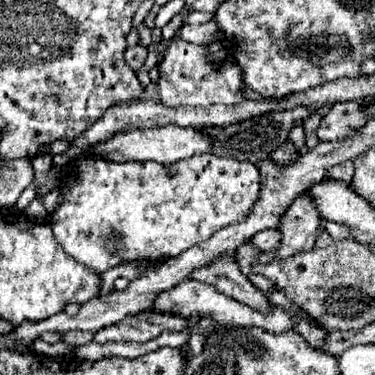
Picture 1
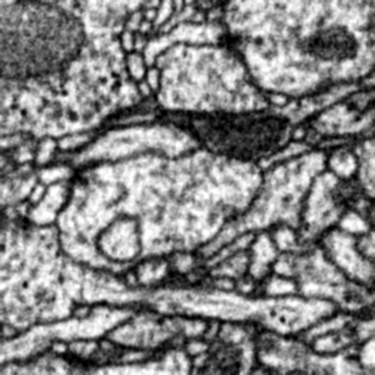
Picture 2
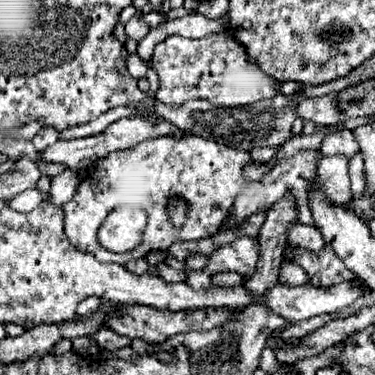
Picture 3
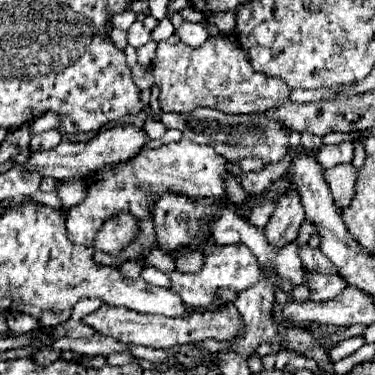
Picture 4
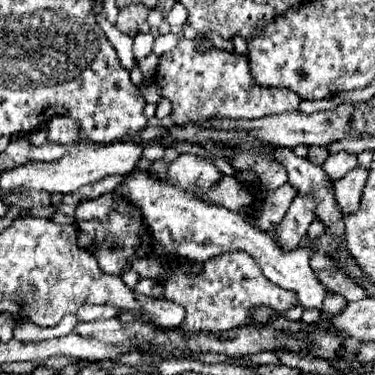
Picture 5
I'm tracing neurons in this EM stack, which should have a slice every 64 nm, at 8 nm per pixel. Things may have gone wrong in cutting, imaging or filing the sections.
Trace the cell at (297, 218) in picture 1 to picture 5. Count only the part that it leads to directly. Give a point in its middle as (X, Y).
(349, 190)

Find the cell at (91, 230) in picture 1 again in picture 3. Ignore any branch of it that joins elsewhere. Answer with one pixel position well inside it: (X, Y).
(208, 176)

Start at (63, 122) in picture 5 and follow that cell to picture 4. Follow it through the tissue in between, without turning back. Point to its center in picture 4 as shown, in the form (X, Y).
(47, 122)

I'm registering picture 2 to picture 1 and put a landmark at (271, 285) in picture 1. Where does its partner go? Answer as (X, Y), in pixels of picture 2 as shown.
(280, 281)

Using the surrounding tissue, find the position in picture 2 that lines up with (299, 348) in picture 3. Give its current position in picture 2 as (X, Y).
(293, 359)

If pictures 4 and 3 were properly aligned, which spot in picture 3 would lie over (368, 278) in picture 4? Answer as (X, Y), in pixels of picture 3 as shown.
(372, 265)

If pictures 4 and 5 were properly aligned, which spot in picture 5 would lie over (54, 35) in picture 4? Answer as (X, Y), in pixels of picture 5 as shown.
(60, 47)

